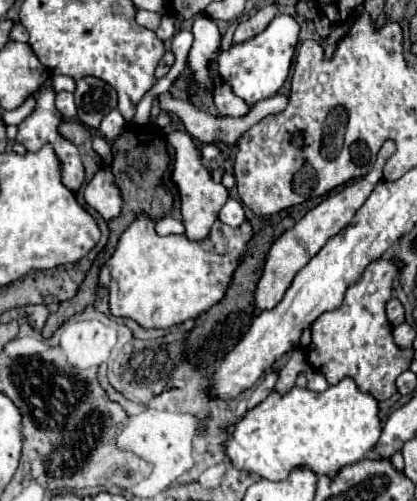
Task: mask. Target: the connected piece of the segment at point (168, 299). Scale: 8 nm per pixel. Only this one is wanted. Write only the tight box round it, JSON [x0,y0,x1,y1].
[100,215,252,329]

